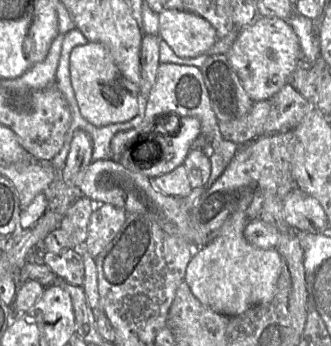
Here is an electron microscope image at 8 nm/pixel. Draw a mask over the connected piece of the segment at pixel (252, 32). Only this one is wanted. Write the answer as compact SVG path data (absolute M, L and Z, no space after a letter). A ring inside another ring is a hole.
M261 17L238 29L238 36L226 54L248 94L255 101L269 100L285 84L301 63L299 38L287 20Z

